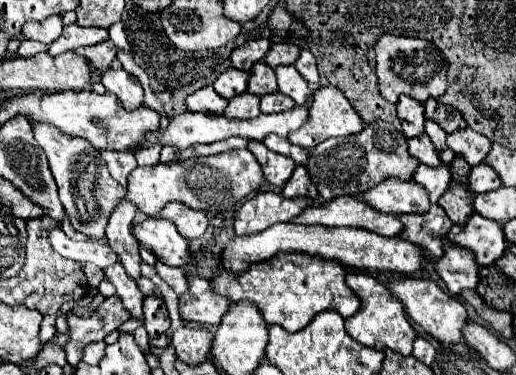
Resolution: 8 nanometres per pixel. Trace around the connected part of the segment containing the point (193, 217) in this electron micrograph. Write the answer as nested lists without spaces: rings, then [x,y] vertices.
[[[170,202],[168,206],[164,206],[160,216],[166,218],[166,220],[172,220],[176,224],[178,232],[186,240],[200,238],[208,228],[208,216],[204,212],[192,210],[188,206],[184,206],[184,204],[178,204],[178,202]]]

